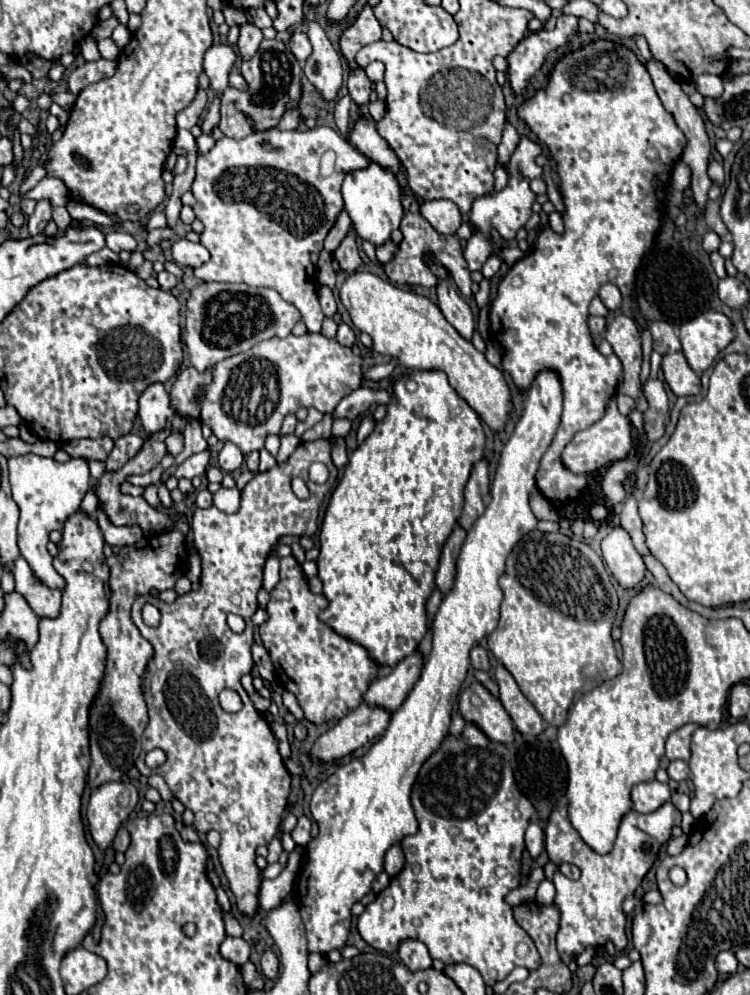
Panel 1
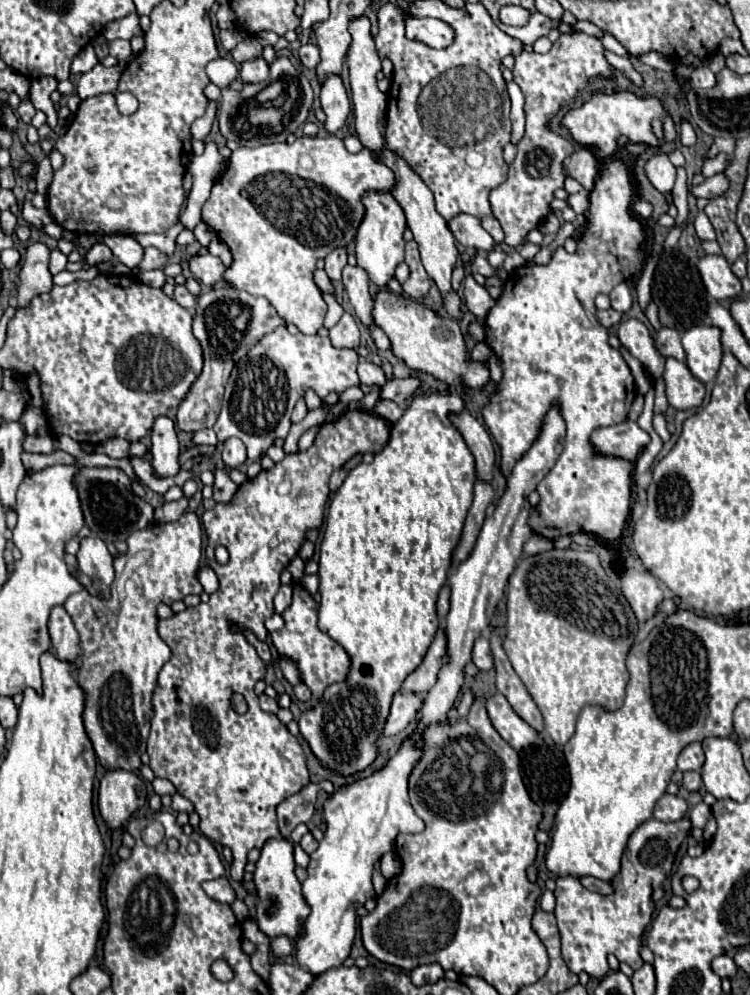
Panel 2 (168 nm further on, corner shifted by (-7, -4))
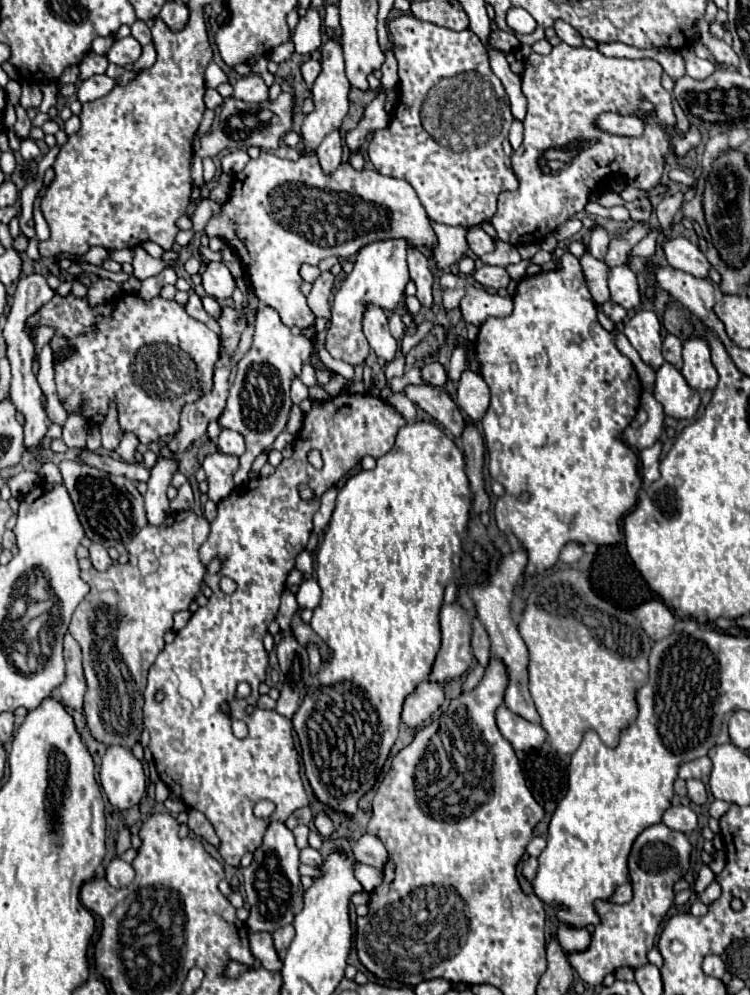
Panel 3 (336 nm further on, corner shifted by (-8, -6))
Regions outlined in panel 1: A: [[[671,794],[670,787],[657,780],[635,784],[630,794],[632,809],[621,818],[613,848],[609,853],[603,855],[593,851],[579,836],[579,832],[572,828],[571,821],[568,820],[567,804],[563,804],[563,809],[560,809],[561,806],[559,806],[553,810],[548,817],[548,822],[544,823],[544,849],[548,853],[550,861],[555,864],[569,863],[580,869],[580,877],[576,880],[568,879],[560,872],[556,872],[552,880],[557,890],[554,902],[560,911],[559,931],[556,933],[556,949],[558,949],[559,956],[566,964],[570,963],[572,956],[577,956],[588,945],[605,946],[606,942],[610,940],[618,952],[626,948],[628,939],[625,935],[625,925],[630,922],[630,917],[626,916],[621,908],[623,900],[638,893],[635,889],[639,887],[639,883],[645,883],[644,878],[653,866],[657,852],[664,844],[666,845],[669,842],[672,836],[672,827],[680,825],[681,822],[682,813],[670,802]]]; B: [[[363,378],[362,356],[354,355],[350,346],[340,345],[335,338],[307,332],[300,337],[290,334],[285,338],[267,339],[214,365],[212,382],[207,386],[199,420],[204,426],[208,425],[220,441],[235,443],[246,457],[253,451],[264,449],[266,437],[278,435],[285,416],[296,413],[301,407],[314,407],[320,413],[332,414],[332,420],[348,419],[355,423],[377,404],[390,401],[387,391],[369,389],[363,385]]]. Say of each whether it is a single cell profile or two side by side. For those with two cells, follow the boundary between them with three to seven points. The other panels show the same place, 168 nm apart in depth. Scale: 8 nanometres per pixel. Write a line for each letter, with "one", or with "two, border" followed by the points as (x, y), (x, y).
A: two, border (669, 801), (666, 800), (654, 811), (650, 812), (639, 812), (632, 808)
B: two, border (362, 385), (349, 392), (334, 407), (332, 413)

